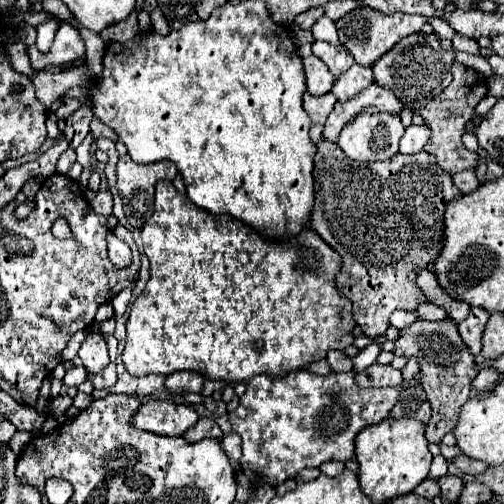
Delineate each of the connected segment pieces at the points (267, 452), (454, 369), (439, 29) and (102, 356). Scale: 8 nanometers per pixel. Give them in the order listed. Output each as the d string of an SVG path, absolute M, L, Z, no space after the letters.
M305 369L287 373L285 377L253 377L253 381L247 383L247 393L241 397L239 407L229 413L229 421L235 433L243 439L243 455L239 459L241 471L251 481L253 489L259 489L263 485L279 487L283 481L293 479L303 471L305 467L319 467L321 463L329 459L347 461L355 457L355 437L357 433L367 427L381 423L389 417L401 389L421 385L421 373L417 373L411 379L403 379L399 385L393 387L359 387L355 383L357 373L337 373L331 371L329 375L315 375Z
M415 321L407 329L401 331L401 337L397 339L395 355L411 357L419 355L421 373L423 373L423 389L427 393L427 399L431 403L433 415L427 425L427 441L429 443L441 443L441 439L455 429L459 419L459 409L469 399L469 383L475 377L475 373L469 373L473 369L473 355L469 353L467 345L461 341L457 327L453 321Z
M355 7L353 11L345 13L335 25L339 31L339 39L343 41L343 45L351 51L351 55L355 57L355 61L359 65L373 65L383 53L387 53L397 41L401 41L403 37L419 31L426 23L430 24L441 38L452 39L456 31L445 20L438 17L423 17L423 15L407 15L407 13L393 13L393 15L385 15L377 9L371 7Z
M89 333L79 349L79 357L89 373L99 373L109 363L107 341L99 333Z

